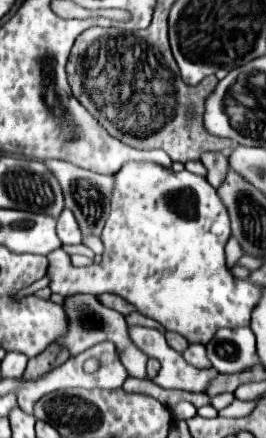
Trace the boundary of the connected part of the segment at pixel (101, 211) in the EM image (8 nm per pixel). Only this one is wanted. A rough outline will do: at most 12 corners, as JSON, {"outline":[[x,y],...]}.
{"outline":[[44,160],[82,236],[102,234],[114,178]]}

